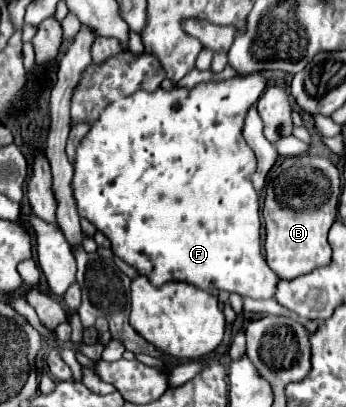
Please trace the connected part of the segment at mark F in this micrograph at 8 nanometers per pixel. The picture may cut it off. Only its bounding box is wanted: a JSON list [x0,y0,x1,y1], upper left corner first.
[72,72,280,300]

